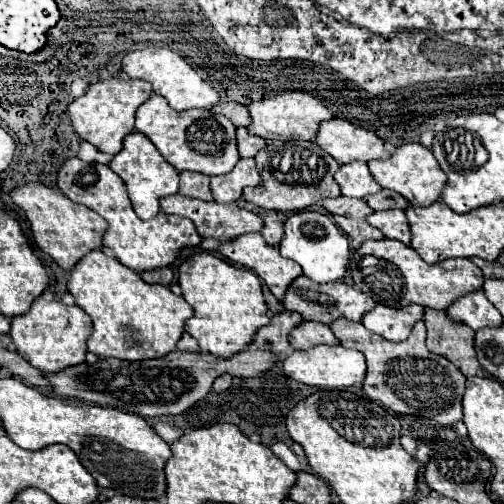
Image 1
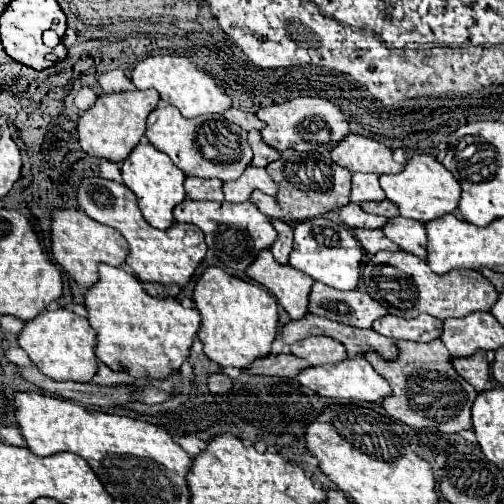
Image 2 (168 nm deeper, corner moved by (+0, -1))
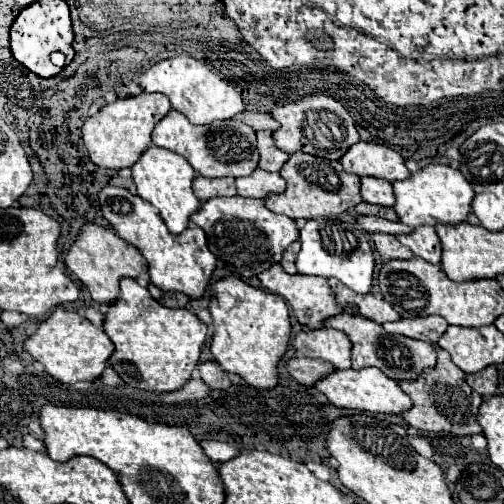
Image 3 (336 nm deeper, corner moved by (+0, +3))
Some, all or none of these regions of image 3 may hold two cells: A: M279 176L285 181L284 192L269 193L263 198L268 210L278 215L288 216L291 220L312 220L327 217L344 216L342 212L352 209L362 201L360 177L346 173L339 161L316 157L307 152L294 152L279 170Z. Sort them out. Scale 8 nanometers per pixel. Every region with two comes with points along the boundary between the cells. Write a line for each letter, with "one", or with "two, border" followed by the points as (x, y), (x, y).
A: one

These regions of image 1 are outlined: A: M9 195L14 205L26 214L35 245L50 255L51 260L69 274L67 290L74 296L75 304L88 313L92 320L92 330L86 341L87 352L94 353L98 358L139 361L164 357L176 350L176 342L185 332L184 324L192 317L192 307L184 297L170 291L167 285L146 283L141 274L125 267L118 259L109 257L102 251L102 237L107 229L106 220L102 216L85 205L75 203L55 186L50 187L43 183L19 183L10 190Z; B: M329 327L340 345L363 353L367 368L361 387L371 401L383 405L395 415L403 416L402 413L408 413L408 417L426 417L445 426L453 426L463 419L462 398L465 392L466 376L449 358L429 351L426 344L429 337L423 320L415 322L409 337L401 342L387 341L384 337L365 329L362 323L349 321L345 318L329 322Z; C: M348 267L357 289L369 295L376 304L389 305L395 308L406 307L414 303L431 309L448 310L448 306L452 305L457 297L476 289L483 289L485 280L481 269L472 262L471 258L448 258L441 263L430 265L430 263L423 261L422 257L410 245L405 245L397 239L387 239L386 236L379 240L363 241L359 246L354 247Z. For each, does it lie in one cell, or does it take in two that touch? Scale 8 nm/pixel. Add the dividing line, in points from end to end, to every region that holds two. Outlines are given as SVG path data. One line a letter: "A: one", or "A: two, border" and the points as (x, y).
A: two, border (101, 248), (92, 248), (86, 252), (68, 273)
B: one
C: one

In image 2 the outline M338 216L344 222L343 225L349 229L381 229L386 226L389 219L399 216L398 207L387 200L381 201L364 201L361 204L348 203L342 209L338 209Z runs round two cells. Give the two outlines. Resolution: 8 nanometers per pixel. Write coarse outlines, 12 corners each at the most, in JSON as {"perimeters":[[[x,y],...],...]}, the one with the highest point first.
{"perimeters":[[[387,200],[359,204],[367,214],[392,219],[399,216],[398,207]],[[348,203],[338,216],[349,229],[381,229],[388,218]]]}

